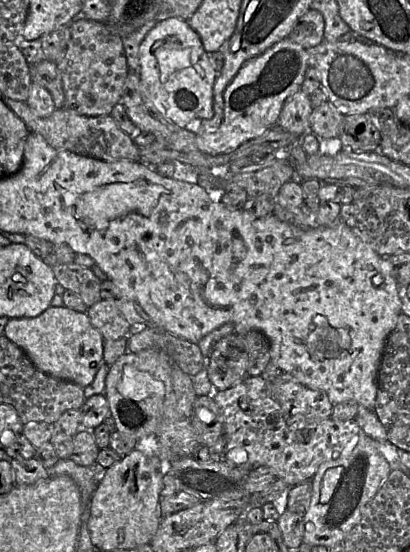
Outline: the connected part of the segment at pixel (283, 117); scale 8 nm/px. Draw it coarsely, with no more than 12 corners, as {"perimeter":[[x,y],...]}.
{"perimeter":[[299,89],[284,101],[277,124],[301,138],[311,132],[310,96]]}

